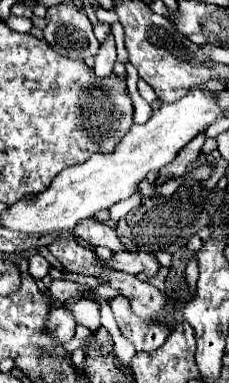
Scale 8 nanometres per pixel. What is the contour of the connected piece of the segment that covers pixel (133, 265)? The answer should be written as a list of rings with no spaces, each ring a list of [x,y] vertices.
[[[117,252],[113,260],[103,260],[107,266],[113,264],[117,270],[125,270],[127,274],[147,274],[149,278],[155,278],[159,274],[159,262],[155,254],[147,252]]]

